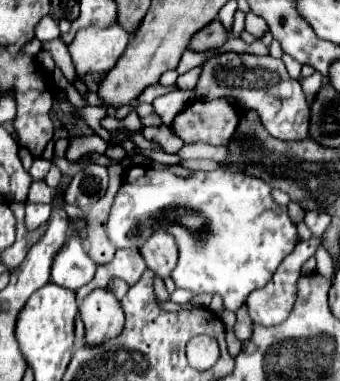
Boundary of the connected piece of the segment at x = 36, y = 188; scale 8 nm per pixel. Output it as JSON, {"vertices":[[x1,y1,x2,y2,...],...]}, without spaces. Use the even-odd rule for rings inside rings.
{"vertices":[[32,181,28,189,28,203,48,203,52,205,52,195,56,195,56,187,48,187,44,181]]}

